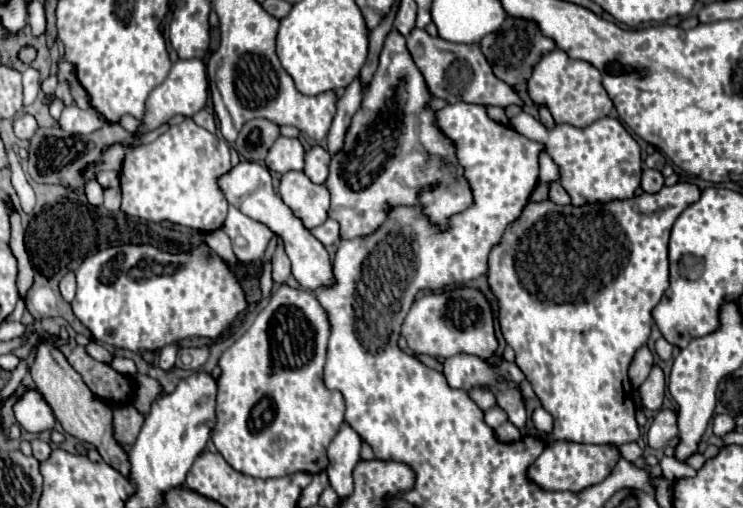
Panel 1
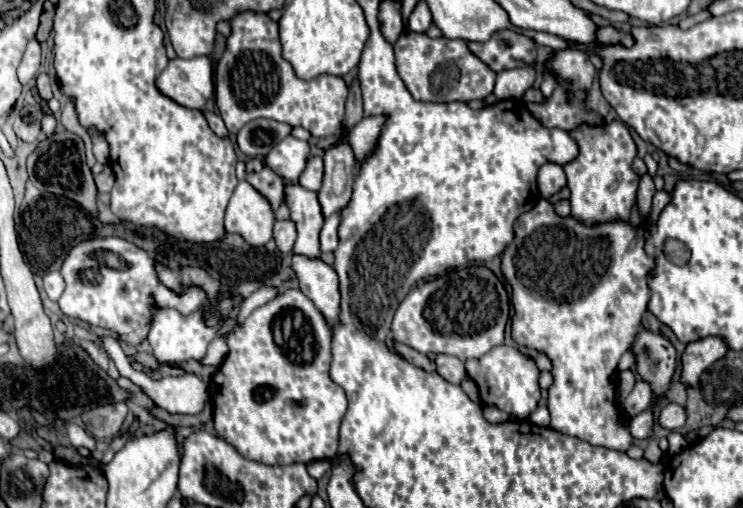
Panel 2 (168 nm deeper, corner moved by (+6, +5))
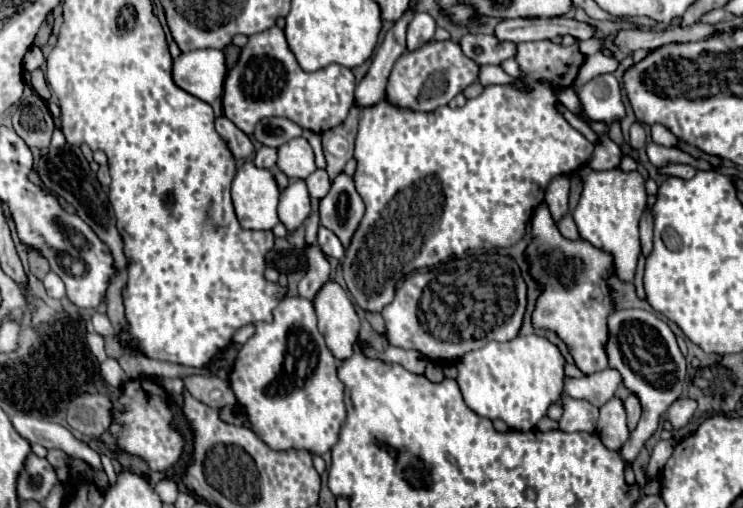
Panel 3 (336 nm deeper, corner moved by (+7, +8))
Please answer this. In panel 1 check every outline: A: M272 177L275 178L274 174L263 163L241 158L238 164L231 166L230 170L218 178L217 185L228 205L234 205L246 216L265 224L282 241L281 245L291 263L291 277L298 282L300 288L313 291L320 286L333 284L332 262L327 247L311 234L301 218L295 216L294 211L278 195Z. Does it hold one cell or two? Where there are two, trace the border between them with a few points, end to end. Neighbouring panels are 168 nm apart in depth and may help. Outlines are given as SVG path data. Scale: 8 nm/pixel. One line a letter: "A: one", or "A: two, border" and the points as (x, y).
A: one

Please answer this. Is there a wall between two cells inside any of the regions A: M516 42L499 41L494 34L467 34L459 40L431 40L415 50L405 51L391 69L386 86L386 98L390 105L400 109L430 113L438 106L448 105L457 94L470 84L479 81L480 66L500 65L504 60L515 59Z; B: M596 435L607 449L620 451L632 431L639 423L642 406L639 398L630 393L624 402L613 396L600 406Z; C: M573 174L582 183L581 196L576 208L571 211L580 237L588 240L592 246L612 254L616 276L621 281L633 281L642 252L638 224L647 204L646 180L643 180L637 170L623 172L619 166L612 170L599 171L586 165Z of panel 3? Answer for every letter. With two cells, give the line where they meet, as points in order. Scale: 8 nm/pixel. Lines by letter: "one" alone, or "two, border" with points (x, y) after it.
A: two, border (458, 42), (460, 49), (480, 65)
B: two, border (624, 402), (623, 408), (629, 431)
C: one

